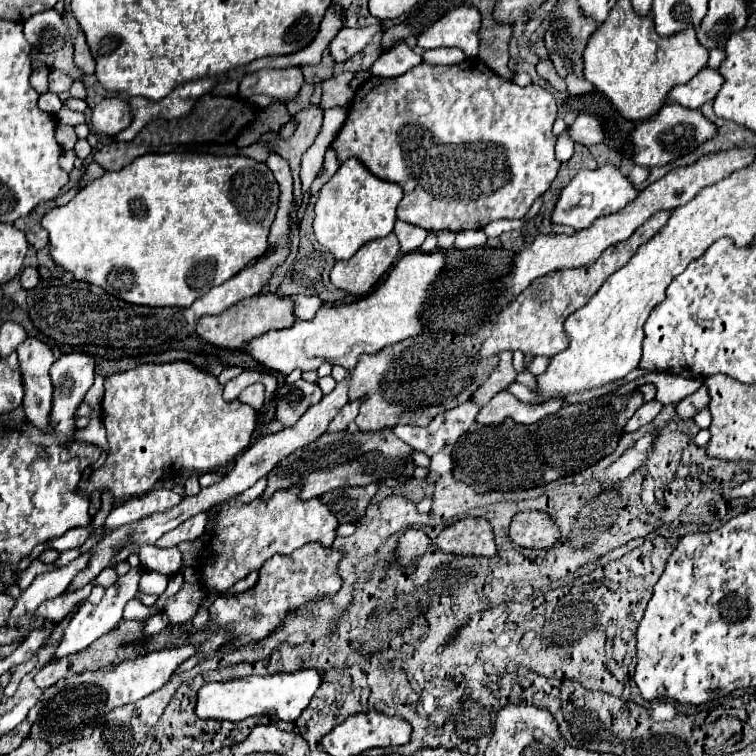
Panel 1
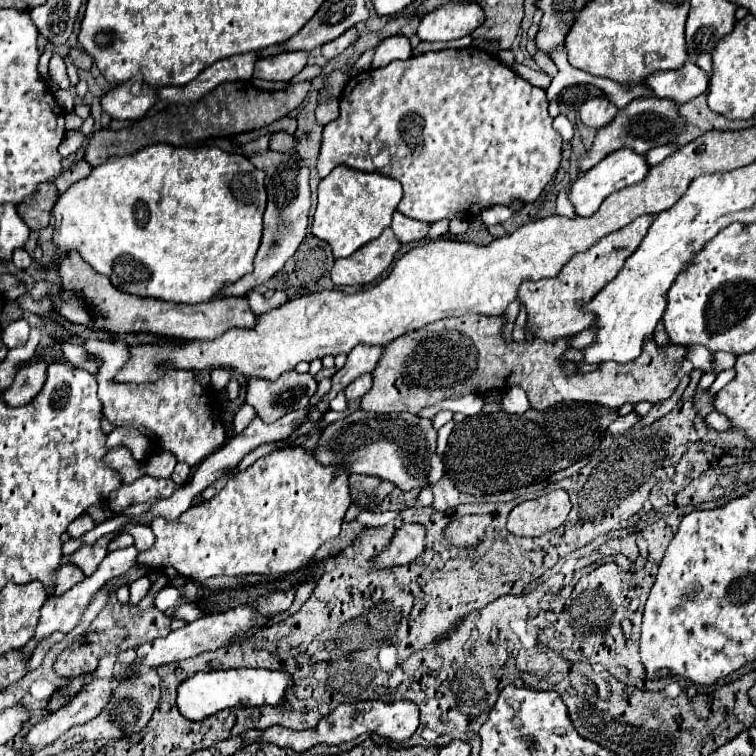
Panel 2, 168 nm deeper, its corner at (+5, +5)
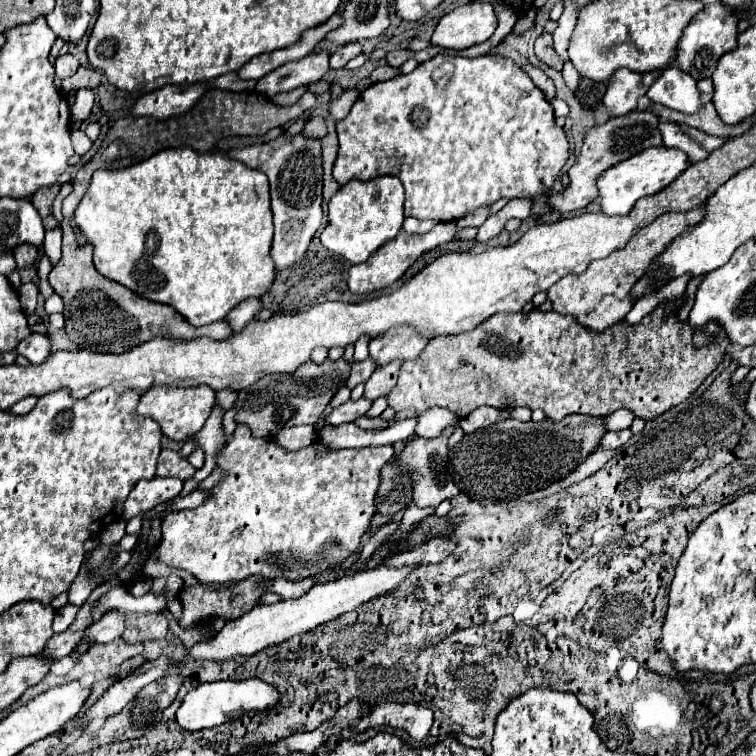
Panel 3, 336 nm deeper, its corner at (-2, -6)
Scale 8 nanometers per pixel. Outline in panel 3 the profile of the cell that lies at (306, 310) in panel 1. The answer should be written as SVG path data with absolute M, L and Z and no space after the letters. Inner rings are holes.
M248 298L248 300L240 302L240 304L226 316L226 320L228 320L228 324L232 326L234 332L240 332L250 320L254 320L254 318L258 316L260 310L262 310L260 298Z

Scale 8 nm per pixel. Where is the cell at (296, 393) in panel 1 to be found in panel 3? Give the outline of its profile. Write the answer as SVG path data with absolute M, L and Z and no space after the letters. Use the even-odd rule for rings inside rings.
M368 358L364 362L358 362L358 364L352 364L352 370L350 370L350 376L346 380L346 386L352 390L356 388L358 384L366 382L370 378L370 374L374 372L374 362Z

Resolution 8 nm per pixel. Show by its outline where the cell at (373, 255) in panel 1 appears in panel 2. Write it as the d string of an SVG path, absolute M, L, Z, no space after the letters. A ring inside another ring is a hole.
M387 227L379 239L371 241L345 259L335 259L331 269L331 279L335 285L369 285L373 283L395 259L399 251L399 239Z

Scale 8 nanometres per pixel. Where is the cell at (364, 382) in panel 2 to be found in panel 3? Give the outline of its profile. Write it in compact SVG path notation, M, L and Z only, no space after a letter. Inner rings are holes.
M394 362L388 364L384 368L378 368L364 384L364 396L368 400L376 400L380 396L386 396L394 386L396 386L396 378L398 378L398 368L402 362Z

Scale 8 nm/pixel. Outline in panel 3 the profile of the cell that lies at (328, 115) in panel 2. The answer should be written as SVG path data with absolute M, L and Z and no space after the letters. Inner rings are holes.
M346 88L346 90L342 90L342 94L338 98L330 100L330 106L328 106L330 116L334 120L344 120L350 114L350 108L354 106L358 94L360 94L358 88Z

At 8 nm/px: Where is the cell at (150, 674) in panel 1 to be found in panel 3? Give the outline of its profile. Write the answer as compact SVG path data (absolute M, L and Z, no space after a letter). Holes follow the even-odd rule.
M404 566L404 568L374 568L374 570L360 570L356 574L346 574L338 580L332 582L324 582L324 584L316 584L310 592L306 592L304 596L296 598L296 600L282 600L270 606L254 606L252 610L248 610L246 614L242 614L240 618L228 622L214 638L206 640L206 642L196 642L192 648L186 650L186 658L188 660L212 660L212 662L224 662L224 660L232 660L234 656L252 656L268 646L286 642L288 638L296 636L296 634L306 634L310 630L314 630L316 626L338 618L344 612L350 612L354 608L358 608L360 604L392 590L414 566Z

